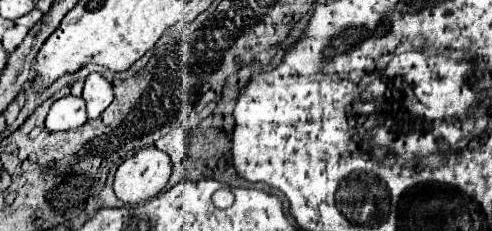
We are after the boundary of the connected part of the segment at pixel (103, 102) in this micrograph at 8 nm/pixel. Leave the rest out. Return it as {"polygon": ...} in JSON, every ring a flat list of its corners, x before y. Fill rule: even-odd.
{"polygon":[[91,72,85,80,83,98,87,102,87,118,97,118,113,102,113,84,99,72]]}

